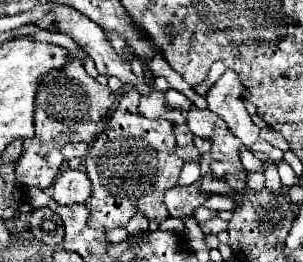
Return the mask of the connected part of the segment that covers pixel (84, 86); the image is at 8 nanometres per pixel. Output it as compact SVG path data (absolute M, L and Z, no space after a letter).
M68 59L64 69L44 75L40 83L42 85L38 87L34 105L36 135L24 141L22 157L16 163L16 179L24 187L48 189L64 163L62 147L78 141L88 143L98 137L108 127L106 119L114 109L116 95L110 91L110 87L100 85L94 77L90 77L80 59Z

